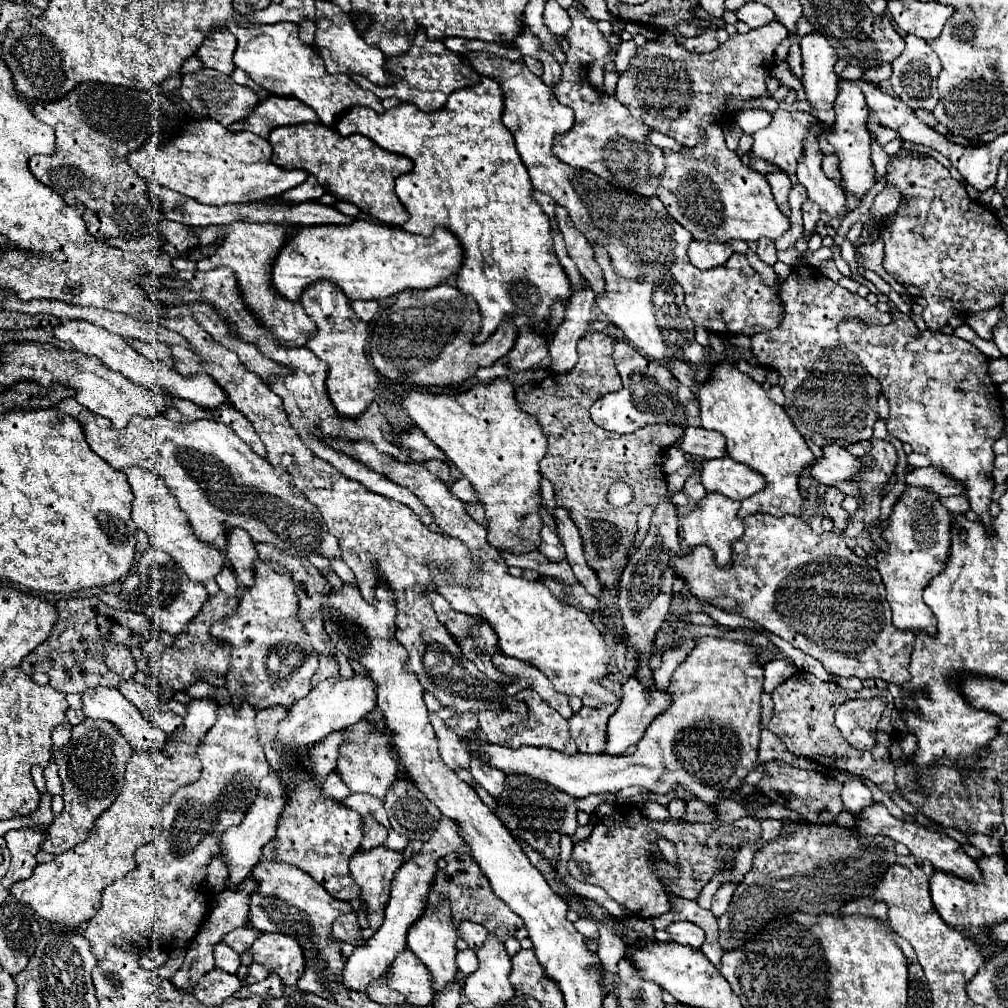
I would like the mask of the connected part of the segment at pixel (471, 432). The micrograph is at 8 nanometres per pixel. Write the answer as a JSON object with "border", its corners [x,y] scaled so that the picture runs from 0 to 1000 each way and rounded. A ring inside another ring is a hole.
{"border":[[[498,373],[498,375],[492,375],[492,377],[484,379],[484,381],[474,379],[474,381],[470,381],[466,387],[454,389],[454,391],[440,391],[440,389],[438,389],[438,391],[431,391],[431,389],[403,387],[403,389],[399,391],[399,403],[403,405],[403,409],[405,409],[405,413],[411,417],[411,421],[413,421],[413,423],[446,454],[446,458],[466,476],[468,486],[470,486],[474,498],[480,498],[480,508],[482,508],[482,514],[484,514],[484,538],[486,538],[490,544],[494,544],[494,546],[502,544],[502,546],[514,548],[514,550],[526,548],[526,546],[534,544],[534,540],[536,540],[536,524],[538,524],[538,516],[536,516],[536,510],[534,510],[534,504],[536,504],[536,474],[538,474],[538,470],[536,470],[536,456],[538,456],[540,450],[542,450],[542,431],[538,429],[534,417],[532,417],[528,411],[520,409],[520,407],[516,405],[516,401],[512,399],[508,379]]]}

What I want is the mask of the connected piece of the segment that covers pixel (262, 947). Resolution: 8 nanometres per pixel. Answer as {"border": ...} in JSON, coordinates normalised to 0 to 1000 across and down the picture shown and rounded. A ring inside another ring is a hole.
{"border":[[[260,927],[250,937],[248,946],[266,964],[274,964],[282,978],[292,980],[302,964],[302,944],[290,929]]]}

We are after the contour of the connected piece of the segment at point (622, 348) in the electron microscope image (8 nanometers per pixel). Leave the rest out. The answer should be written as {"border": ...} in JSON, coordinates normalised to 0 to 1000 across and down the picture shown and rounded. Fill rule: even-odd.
{"border":[[[611,335],[607,355],[617,375],[617,387],[611,391],[601,391],[587,401],[585,413],[589,421],[613,431],[623,431],[629,429],[631,425],[649,419],[694,423],[694,403],[690,391],[683,383],[675,381],[661,363],[645,359],[643,355],[633,351],[625,341],[621,341],[617,335]]]}

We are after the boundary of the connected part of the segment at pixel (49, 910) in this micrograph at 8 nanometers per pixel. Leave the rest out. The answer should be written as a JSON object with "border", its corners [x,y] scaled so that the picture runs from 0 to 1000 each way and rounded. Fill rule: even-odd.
{"border":[[[196,692],[190,694],[185,704],[187,708],[181,714],[179,726],[169,730],[163,742],[135,746],[127,754],[121,786],[95,813],[89,829],[71,843],[58,847],[52,855],[38,857],[29,872],[12,879],[12,887],[18,895],[30,897],[42,911],[50,915],[62,915],[69,921],[79,919],[93,909],[101,891],[101,883],[133,863],[133,843],[159,827],[159,802],[179,780],[185,780],[198,770],[200,758],[196,754],[194,742],[214,716],[216,696],[208,692]]]}

